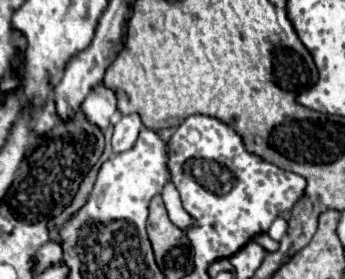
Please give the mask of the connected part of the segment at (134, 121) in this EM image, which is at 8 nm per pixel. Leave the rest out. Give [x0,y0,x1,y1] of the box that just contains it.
[112,113,142,153]

